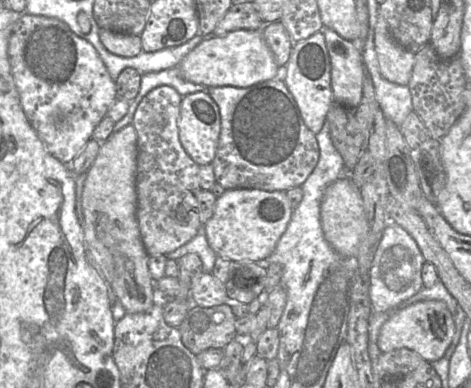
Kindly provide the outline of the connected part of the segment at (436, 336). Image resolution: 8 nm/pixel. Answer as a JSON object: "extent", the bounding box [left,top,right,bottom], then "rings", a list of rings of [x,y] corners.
{"extent":[377,300,454,362],"rings":[[[428,300],[414,303],[388,319],[381,327],[377,345],[381,353],[407,348],[418,353],[427,362],[433,362],[445,354],[454,334],[454,320],[446,305]]]}

